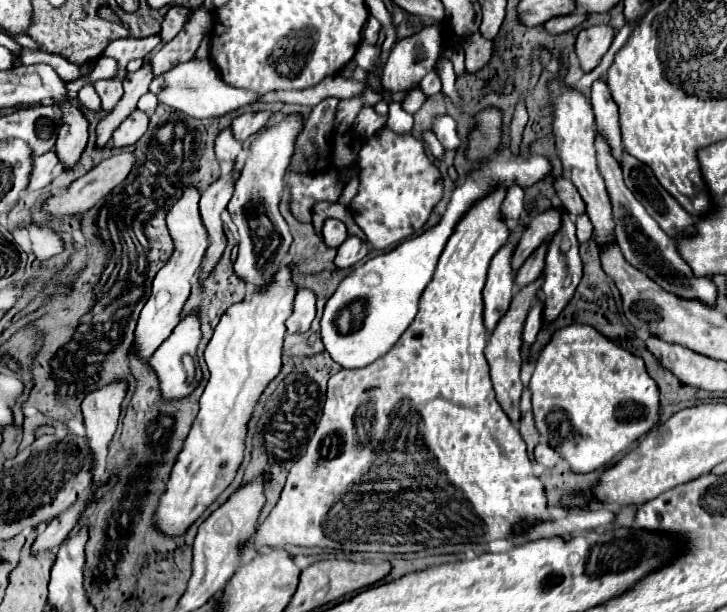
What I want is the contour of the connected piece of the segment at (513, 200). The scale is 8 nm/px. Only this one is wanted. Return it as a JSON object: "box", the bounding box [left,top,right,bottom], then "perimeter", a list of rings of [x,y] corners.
{"box":[504,184,524,218],"perimeter":[[[512,184],[504,200],[504,218],[518,218],[524,210],[524,190],[518,184]]]}

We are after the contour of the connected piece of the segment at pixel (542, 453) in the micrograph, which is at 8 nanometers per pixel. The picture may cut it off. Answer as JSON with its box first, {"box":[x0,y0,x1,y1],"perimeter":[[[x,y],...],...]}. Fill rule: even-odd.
{"box":[534,444,556,468],"perimeter":[[[538,444],[534,448],[534,460],[546,468],[552,468],[554,466],[554,460],[556,460],[556,452],[548,446],[548,444]]]}

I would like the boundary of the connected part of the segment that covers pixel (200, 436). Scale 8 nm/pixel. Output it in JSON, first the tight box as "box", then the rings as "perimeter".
{"box":[156,264,298,536],"perimeter":[[[290,264],[280,266],[280,272],[272,276],[272,282],[264,286],[262,290],[254,290],[248,300],[242,300],[226,310],[226,314],[220,318],[214,336],[204,352],[204,360],[210,370],[210,380],[206,384],[206,390],[200,398],[200,412],[192,424],[192,430],[184,442],[182,452],[178,454],[178,460],[172,468],[168,488],[164,496],[160,498],[160,506],[156,510],[156,524],[158,528],[168,536],[180,536],[188,526],[214,502],[214,498],[232,482],[238,464],[242,462],[244,454],[244,436],[246,436],[246,424],[250,420],[252,408],[258,400],[258,396],[264,392],[266,384],[280,372],[282,366],[282,346],[286,336],[286,320],[292,314],[292,300],[298,292],[296,282],[292,280],[292,268]]]}

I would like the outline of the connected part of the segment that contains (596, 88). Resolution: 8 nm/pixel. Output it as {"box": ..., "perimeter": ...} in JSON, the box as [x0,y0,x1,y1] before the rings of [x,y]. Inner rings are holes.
{"box":[590,78,624,162],"perimeter":[[[602,78],[594,80],[590,88],[590,100],[592,100],[594,116],[596,116],[596,126],[608,138],[608,144],[612,146],[612,154],[620,162],[624,146],[622,146],[620,126],[618,126],[618,106],[612,100],[612,94]]]}

